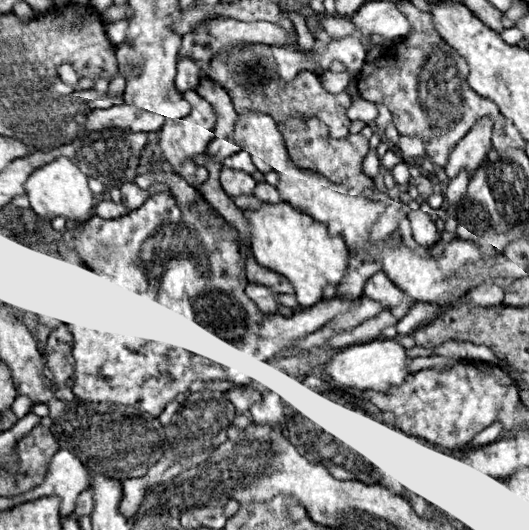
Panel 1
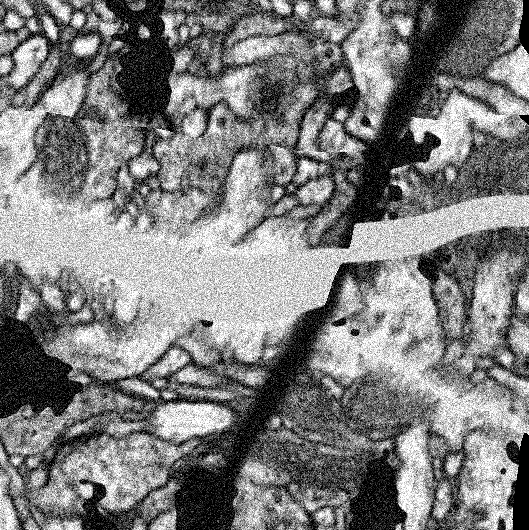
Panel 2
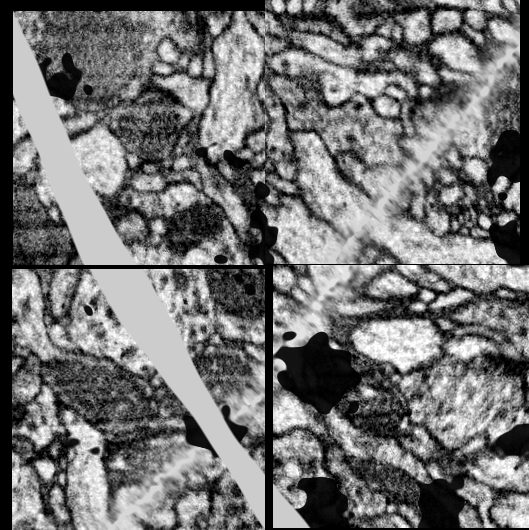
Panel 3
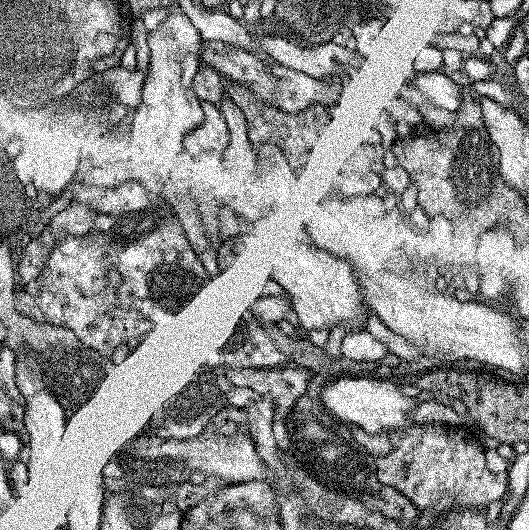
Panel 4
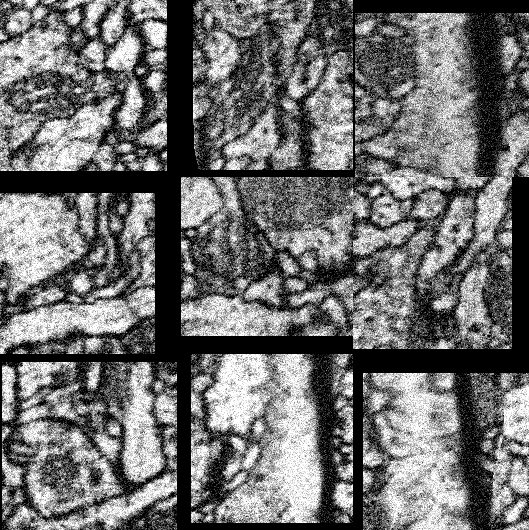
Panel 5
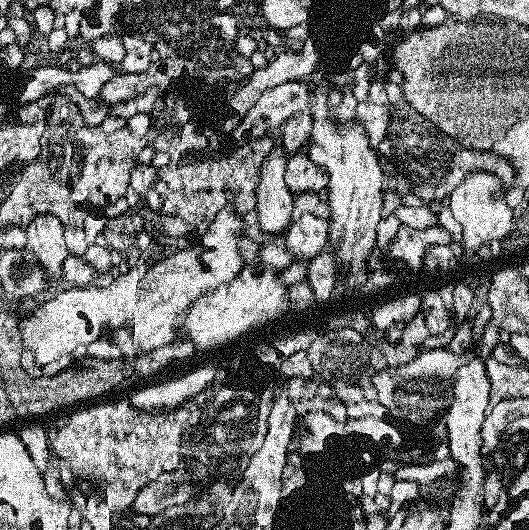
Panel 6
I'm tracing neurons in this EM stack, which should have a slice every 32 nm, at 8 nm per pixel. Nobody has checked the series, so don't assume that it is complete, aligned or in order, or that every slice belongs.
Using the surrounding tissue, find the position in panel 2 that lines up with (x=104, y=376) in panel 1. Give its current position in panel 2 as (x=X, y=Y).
(x=409, y=345)

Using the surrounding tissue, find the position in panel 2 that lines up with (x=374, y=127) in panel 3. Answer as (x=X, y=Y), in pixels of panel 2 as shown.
(x=179, y=148)

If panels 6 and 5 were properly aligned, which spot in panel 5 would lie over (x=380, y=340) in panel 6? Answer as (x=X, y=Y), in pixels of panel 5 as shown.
(x=416, y=27)

